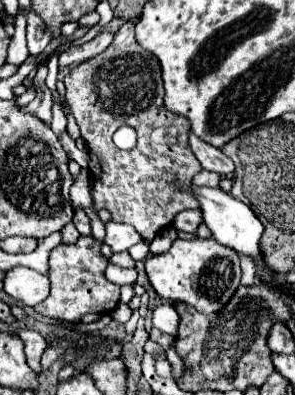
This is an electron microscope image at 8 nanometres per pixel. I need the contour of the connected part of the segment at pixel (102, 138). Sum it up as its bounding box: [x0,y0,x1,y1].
[64,21,202,241]

